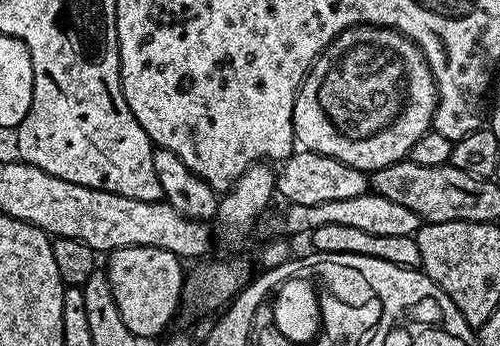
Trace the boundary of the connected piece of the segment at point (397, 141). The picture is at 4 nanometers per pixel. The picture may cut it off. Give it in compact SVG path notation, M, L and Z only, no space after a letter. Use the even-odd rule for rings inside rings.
M354 25L353 28L346 29L334 42L333 48L322 53L315 60L315 66L307 72L293 107L295 139L300 146L306 147L310 152L332 157L341 163L353 166L354 169L374 171L392 165L395 161L404 160L410 154L413 143L417 143L417 139L421 139L421 135L425 135L431 129L431 120L435 114L438 98L439 94L435 92L435 77L431 74L427 60L414 41L410 41L404 33L399 33L396 29L385 29L382 25Z

